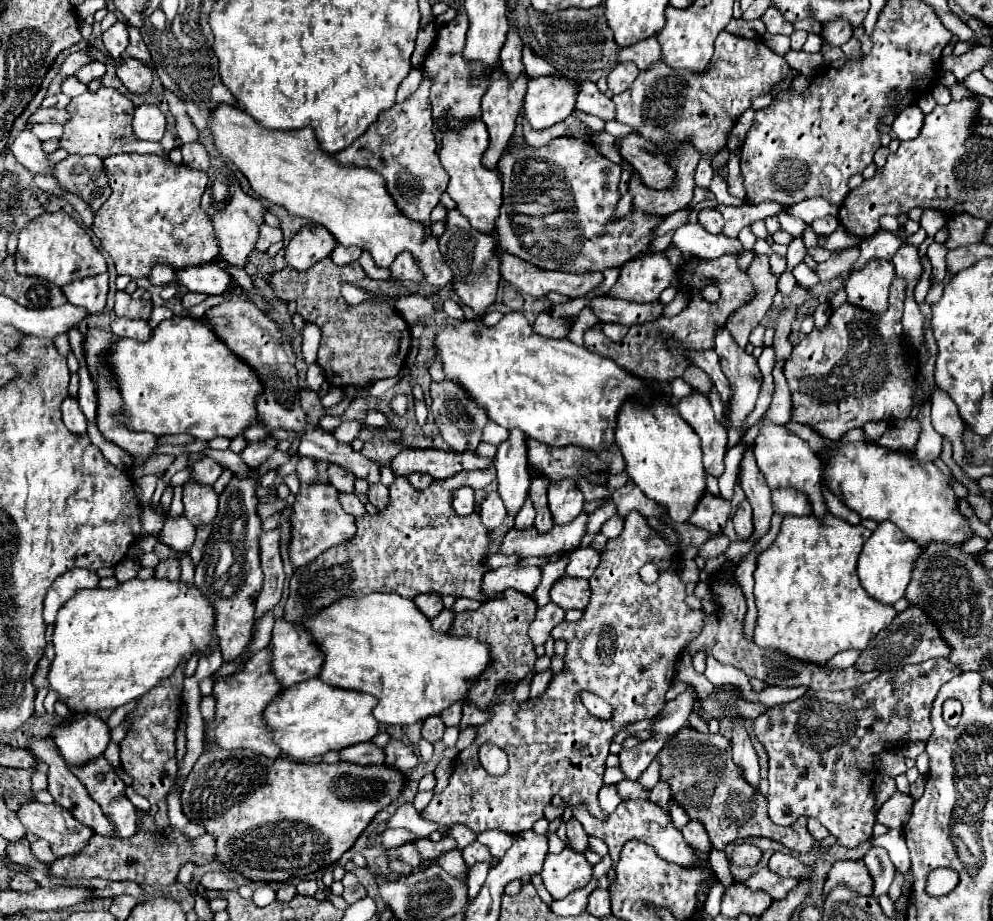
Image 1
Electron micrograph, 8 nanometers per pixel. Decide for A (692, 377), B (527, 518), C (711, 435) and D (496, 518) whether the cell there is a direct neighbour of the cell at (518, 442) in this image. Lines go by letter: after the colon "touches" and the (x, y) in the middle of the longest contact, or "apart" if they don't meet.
A: apart
B: touches (520, 506)
C: apart
D: touches (502, 502)

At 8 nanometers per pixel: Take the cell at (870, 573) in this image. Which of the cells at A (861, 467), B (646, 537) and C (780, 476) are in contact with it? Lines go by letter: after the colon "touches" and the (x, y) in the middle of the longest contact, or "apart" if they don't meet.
A: touches (901, 531)
B: apart
C: apart

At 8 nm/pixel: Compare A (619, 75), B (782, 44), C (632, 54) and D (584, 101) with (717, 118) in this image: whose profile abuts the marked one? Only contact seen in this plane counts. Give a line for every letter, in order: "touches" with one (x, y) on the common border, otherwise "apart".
A: touches (630, 86)
B: touches (772, 49)
C: touches (651, 65)
D: touches (615, 108)

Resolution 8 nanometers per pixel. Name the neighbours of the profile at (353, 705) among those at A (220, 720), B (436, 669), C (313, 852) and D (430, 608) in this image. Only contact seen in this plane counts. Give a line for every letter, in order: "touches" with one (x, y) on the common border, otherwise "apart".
A: touches (266, 723)
B: touches (356, 691)
C: touches (296, 760)
D: apart

